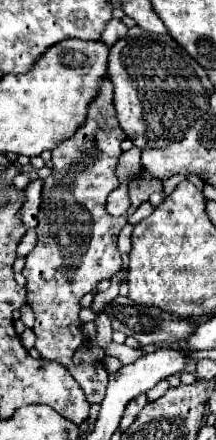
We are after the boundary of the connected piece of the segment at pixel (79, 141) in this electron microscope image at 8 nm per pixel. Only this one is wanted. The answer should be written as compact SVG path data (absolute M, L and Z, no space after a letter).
M103 77L99 93L87 109L85 123L75 131L73 137L69 137L67 141L61 141L53 149L53 173L43 181L39 225L37 225L37 245L33 247L33 251L29 255L25 255L25 269L23 269L23 275L27 279L27 303L31 305L31 309L35 313L35 325L33 325L33 331L37 335L35 349L41 353L41 357L61 363L77 379L77 383L85 391L85 397L91 405L103 401L109 373L105 371L103 363L73 363L75 349L85 343L85 337L81 333L81 321L79 321L79 309L81 309L79 301L85 293L93 291L99 281L111 279L121 269L121 253L117 249L117 235L123 229L123 225L127 223L127 217L131 213L135 213L135 209L143 201L147 201L151 193L163 193L163 181L157 181L155 177L151 177L143 169L141 177L135 177L127 183L129 199L131 199L129 211L117 219L107 213L107 209L105 209L107 195L121 185L115 169L117 169L119 157L123 153L123 149L121 149L123 139L125 139L125 133L119 127L119 121L117 121L115 109L113 109L113 83L109 81L109 77Z

